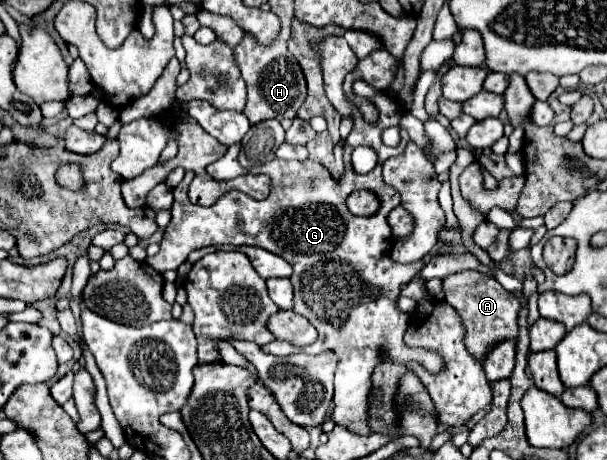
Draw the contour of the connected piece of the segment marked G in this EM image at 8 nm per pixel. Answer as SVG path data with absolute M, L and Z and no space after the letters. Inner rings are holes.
M332 36L328 38L326 42L322 42L322 70L324 70L324 86L326 86L326 96L328 100L332 102L332 106L342 114L342 116L350 116L354 120L354 126L352 126L352 132L350 136L344 140L344 162L346 162L346 174L336 180L336 190L334 190L334 178L330 176L330 172L322 166L322 164L316 164L312 160L304 160L304 162L286 162L286 160L272 160L264 166L258 166L258 168L242 168L240 162L238 162L238 150L240 146L234 144L228 148L228 152L216 160L214 164L208 164L206 170L210 176L218 178L218 180L232 180L240 174L246 174L246 172L254 172L254 174L268 174L272 178L272 192L266 200L258 202L258 200L252 200L250 196L242 194L242 192L228 192L224 194L214 206L210 208L204 208L204 206L196 206L188 200L188 186L194 178L194 172L186 172L184 180L172 190L174 194L174 204L172 204L172 220L170 224L166 226L164 230L164 238L160 242L160 252L156 256L150 256L146 258L146 264L150 264L154 270L158 272L166 272L166 270L178 270L178 266L182 262L186 262L188 254L192 250L198 250L198 248L204 248L204 246L214 246L214 244L232 244L232 246L242 246L242 244L250 244L250 246L258 246L258 248L264 248L272 254L278 254L282 256L286 262L292 264L294 272L290 276L292 284L294 284L294 312L302 314L302 316L308 316L308 320L318 328L318 340L312 344L312 346L306 346L306 348L300 348L300 352L304 354L320 354L324 350L332 350L338 354L340 358L340 364L338 364L338 370L336 370L336 380L334 380L334 410L332 410L332 420L334 424L340 424L344 428L348 428L350 432L354 434L360 434L360 436L368 436L370 434L370 426L368 426L368 420L366 420L366 408L368 408L368 394L372 390L372 370L376 366L376 360L378 360L378 354L380 352L388 352L388 356L396 362L402 362L406 364L408 360L416 360L420 362L424 368L428 370L438 370L442 366L442 360L434 354L434 352L424 352L424 350L414 350L414 348L408 348L402 340L402 334L406 332L408 328L408 314L404 314L398 306L396 306L396 300L400 296L400 286L402 284L408 284L414 276L418 276L420 272L420 264L398 264L394 260L390 260L390 248L392 248L392 232L390 232L390 226L386 222L386 216L392 208L396 208L400 204L400 196L398 196L398 190L390 188L384 180L382 180L382 162L388 160L390 156L398 156L404 152L406 144L410 142L410 136L404 128L400 128L400 136L402 136L402 142L398 148L388 148L382 144L382 130L388 128L388 126L400 126L398 120L402 118L402 102L398 102L396 98L384 94L382 90L376 90L372 88L370 84L366 84L364 80L356 80L354 82L354 92L358 96L366 96L372 104L376 104L380 108L380 120L376 124L368 124L366 120L362 120L360 112L354 108L354 104L350 104L342 92L342 82L344 82L344 76L354 69L358 63L358 58L350 46L346 44L344 37ZM356 146L370 146L378 152L378 164L372 172L368 174L356 174L352 164L350 164L350 154ZM354 190L370 190L378 196L380 200L380 210L374 214L374 216L350 216L350 210L346 206L346 198L354 192ZM424 354L432 354L436 360L438 360L438 366L436 368L430 368L428 364L424 364Z

